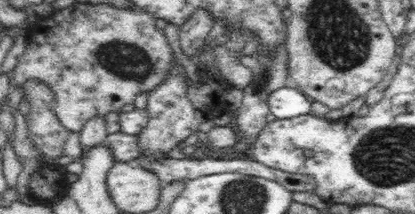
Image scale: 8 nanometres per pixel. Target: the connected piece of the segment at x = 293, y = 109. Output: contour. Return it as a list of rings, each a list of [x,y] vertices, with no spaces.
[[[293,85],[271,91],[267,102],[270,113],[277,119],[311,114],[311,103],[305,99],[305,94]]]

